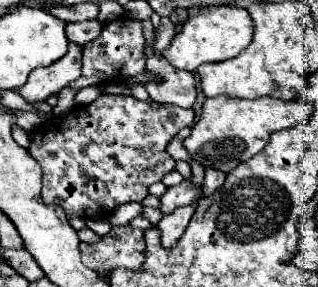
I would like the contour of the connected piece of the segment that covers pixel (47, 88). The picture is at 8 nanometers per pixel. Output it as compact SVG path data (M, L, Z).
M69 43L69 49L61 61L55 61L47 67L37 67L29 75L29 81L17 89L29 103L45 101L49 95L57 95L65 85L75 81L81 75L81 47Z

